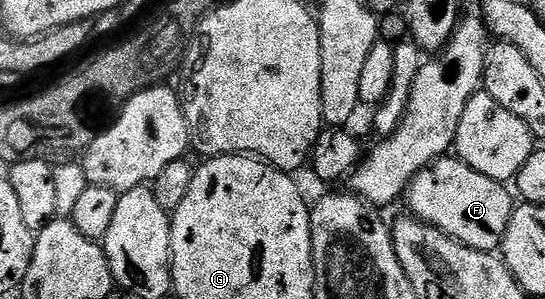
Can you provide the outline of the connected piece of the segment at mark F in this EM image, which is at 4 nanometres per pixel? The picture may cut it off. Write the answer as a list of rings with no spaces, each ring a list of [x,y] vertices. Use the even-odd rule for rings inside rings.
[[[459,157],[437,159],[431,167],[422,169],[408,186],[407,199],[412,210],[409,212],[415,218],[437,227],[442,234],[466,247],[489,253],[503,244],[506,225],[510,225],[514,210],[513,192],[505,184],[470,169]]]

